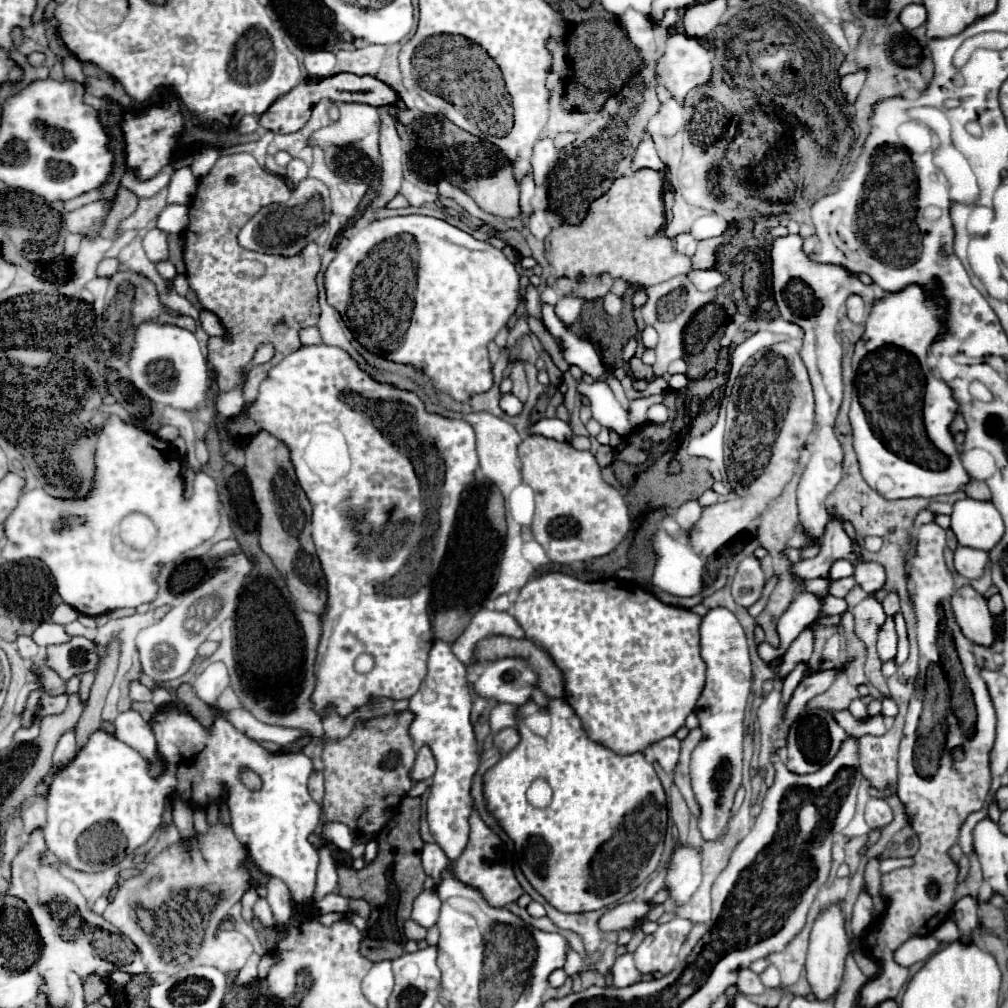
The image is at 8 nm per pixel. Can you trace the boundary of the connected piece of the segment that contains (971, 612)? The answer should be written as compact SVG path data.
M960 586L952 594L950 604L954 618L968 640L982 646L994 644L994 618L986 600L972 586Z

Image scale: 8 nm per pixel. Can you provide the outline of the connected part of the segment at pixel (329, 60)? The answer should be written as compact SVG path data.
M316 50L316 52L310 52L306 58L304 58L304 68L310 76L328 76L332 72L336 64L336 56L334 52L328 52L328 50Z

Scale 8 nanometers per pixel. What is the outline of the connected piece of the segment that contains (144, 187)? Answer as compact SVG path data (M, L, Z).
M168 164L156 176L152 176L150 180L138 180L136 178L136 170L130 170L130 172L124 174L124 178L122 178L124 182L122 184L126 188L130 188L138 198L150 198L150 196L158 194L164 186L168 186L172 172L174 172L174 168L172 168L172 164Z

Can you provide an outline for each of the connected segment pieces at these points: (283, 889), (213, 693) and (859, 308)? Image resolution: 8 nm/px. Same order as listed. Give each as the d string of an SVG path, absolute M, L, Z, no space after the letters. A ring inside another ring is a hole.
M270 878L266 884L266 890L268 890L266 900L268 900L276 920L280 924L286 924L294 914L294 908L292 908L294 902L292 902L292 894L290 894L288 886L280 878Z
M214 662L200 676L196 676L190 684L202 702L212 704L218 698L218 694L224 688L228 688L228 682L230 682L230 678L228 678L226 666L222 662Z
M850 296L846 300L846 314L854 324L864 324L866 322L866 308L860 296Z

